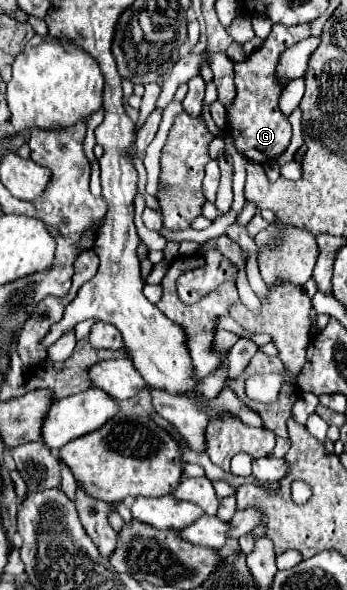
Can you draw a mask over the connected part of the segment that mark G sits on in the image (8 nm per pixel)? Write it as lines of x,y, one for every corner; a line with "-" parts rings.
273,24
269,36
265,38
263,46
257,48
245,62
235,64
235,98
227,106
227,136
233,138
235,148
239,154
243,154
247,160
253,160
257,164
267,164
281,156
289,142
291,142
291,124
283,116
283,112
277,106
281,88
275,78
275,68
279,62
279,56
299,40
305,40
309,36
309,24
297,24
297,26
283,26

